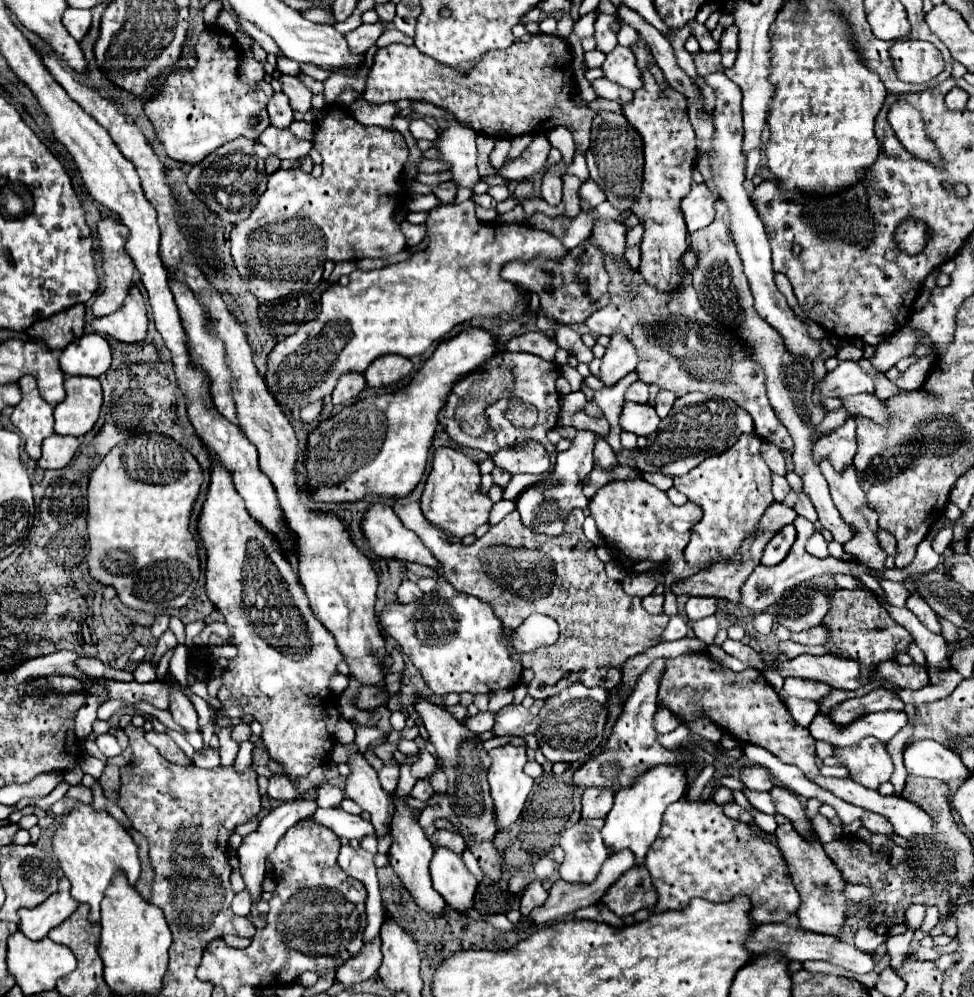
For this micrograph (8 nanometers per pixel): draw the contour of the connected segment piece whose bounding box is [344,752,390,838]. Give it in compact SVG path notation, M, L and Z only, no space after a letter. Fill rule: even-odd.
M362 754L350 756L350 768L352 774L346 778L346 796L352 798L356 804L362 806L362 810L368 810L372 816L372 824L378 838L384 838L388 830L388 808L390 808L390 796L382 790L378 782L376 770L362 758Z

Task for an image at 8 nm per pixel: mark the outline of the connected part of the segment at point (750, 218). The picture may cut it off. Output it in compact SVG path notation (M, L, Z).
M722 72L716 74L708 74L704 76L704 80L714 88L716 92L716 108L714 108L714 142L712 142L712 152L710 154L710 164L712 164L712 174L714 174L714 182L720 190L720 196L726 200L728 208L730 208L730 218L732 218L732 238L736 242L738 254L742 258L744 264L744 274L748 278L752 296L754 296L754 308L758 312L758 316L762 316L762 320L766 320L784 340L786 350L792 356L800 356L804 360L816 362L822 354L820 342L816 338L810 336L806 324L802 320L796 318L796 314L790 310L790 306L786 304L786 298L780 294L780 290L774 284L774 270L772 270L772 260L770 260L770 242L764 230L762 220L758 218L758 212L752 204L752 200L748 198L746 190L744 190L744 166L746 166L746 156L742 154L742 94L738 90L738 86L726 78Z

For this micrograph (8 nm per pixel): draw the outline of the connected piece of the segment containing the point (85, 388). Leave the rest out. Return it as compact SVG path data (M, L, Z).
M66 378L66 398L54 408L54 432L84 436L100 416L102 386L98 378Z

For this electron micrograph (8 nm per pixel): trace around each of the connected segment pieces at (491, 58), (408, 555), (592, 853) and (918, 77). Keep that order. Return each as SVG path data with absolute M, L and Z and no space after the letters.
M536 34L528 42L518 40L510 44L510 48L506 50L486 52L478 64L466 64L460 68L444 66L432 60L430 56L418 52L416 46L390 44L376 52L362 98L370 104L386 104L386 102L396 102L404 98L430 102L434 106L446 108L448 112L454 112L454 116L458 116L462 124L470 124L474 132L486 134L490 138L516 138L530 132L532 134L548 132L554 126L566 126L574 136L576 150L586 150L590 144L590 122L594 118L594 112L586 104L576 106L572 102L572 92L574 92L574 80L572 80L570 46L558 36Z
M380 502L370 504L360 526L376 556L418 562L436 570L438 562L432 552L420 542L420 538L412 530L402 526L400 518L390 506Z
M574 824L564 830L560 836L560 846L566 852L564 862L560 864L560 878L570 884L590 884L604 860L608 858L608 850L602 844L600 830L586 824Z
M898 40L890 48L894 68L902 82L926 84L938 76L944 68L940 50L930 42L916 40Z

